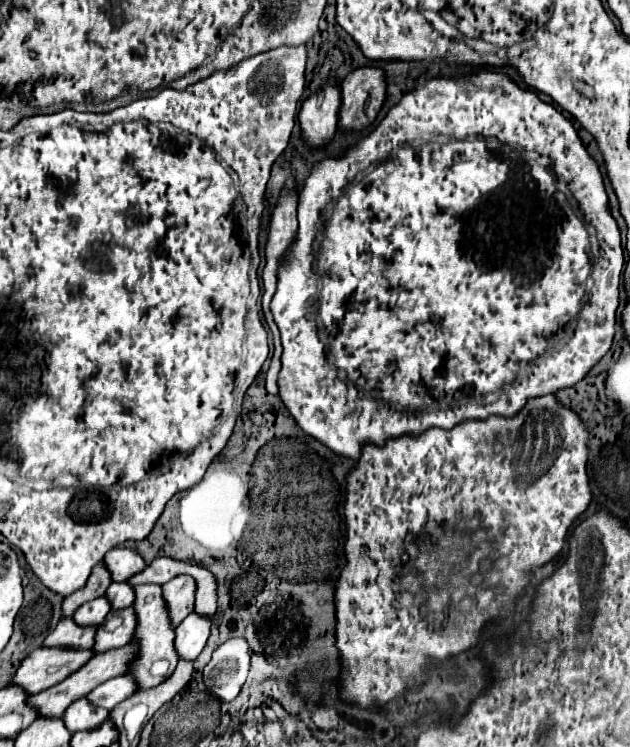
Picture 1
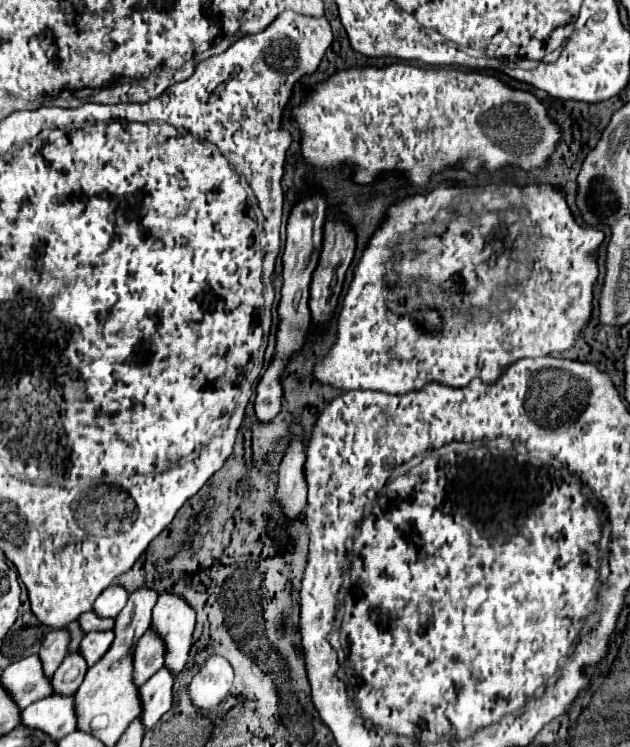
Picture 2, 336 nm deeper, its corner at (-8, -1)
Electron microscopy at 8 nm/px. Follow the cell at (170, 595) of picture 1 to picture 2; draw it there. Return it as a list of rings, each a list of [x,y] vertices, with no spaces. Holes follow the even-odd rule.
[[[147,631],[135,647],[135,685],[141,687],[147,679],[151,679],[151,675],[155,675],[163,667],[163,655],[163,641],[159,641],[155,633]]]

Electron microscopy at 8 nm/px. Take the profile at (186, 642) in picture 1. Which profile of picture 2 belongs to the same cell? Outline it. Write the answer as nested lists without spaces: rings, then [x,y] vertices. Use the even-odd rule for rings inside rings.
[[[163,667],[143,687],[139,687],[139,699],[143,701],[141,721],[145,731],[149,731],[161,719],[161,715],[171,709],[173,681],[175,677]]]

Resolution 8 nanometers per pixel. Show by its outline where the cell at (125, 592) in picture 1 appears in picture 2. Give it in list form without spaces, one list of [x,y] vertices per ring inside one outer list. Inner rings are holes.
[[[93,611],[91,613],[83,613],[83,617],[77,619],[79,621],[79,627],[83,629],[83,633],[89,633],[89,631],[103,631],[103,629],[113,629],[113,619],[99,619]]]

